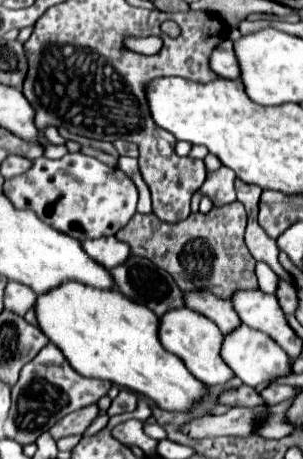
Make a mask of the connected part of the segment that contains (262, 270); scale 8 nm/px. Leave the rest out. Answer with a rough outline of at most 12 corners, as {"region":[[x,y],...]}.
{"region":[[256,263],[260,291],[276,293],[280,277],[270,265]]}

